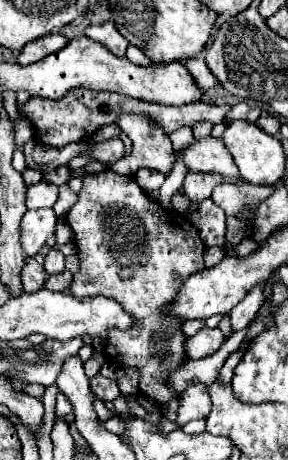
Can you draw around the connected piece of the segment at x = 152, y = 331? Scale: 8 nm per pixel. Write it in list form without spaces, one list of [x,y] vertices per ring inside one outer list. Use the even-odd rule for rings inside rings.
[[[104,169],[100,173],[86,173],[82,177],[82,189],[78,193],[78,201],[70,207],[66,215],[66,223],[74,233],[74,245],[78,249],[80,269],[74,273],[70,291],[74,297],[96,297],[104,295],[108,299],[116,299],[124,311],[128,311],[134,319],[140,321],[140,327],[132,327],[132,331],[112,331],[112,339],[108,339],[108,347],[104,349],[106,357],[112,357],[120,367],[134,367],[140,371],[140,391],[158,401],[166,403],[170,397],[178,397],[164,385],[168,373],[176,371],[184,361],[184,333],[178,319],[168,319],[160,315],[160,309],[172,301],[188,275],[204,269],[204,243],[198,235],[198,229],[180,213],[172,209],[164,209],[160,203],[150,199],[134,177],[118,175],[112,169]]]

